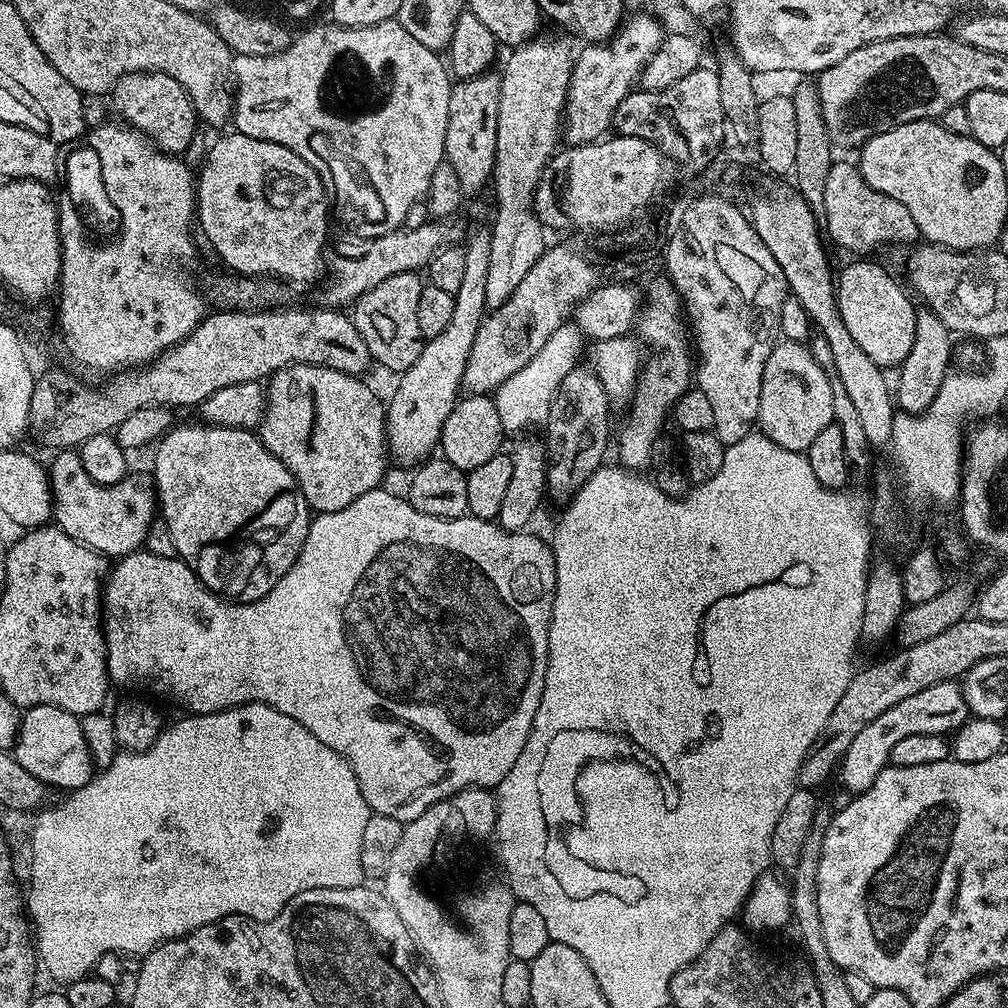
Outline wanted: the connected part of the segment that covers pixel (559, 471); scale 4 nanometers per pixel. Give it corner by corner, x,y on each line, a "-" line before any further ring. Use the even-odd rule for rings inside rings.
577,366
562,378
560,388
548,409
546,425
548,424
548,486
547,495
559,506
567,506
582,490
582,486
605,463
604,455
608,452
608,408
610,401
600,379
592,373
591,367

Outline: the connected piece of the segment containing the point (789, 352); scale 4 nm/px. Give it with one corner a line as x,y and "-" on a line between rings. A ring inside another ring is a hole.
781,339
766,358
766,370
762,374
762,402
758,406
759,431
786,450
807,453
814,437
836,419
832,405
832,381
833,377
816,361
808,344

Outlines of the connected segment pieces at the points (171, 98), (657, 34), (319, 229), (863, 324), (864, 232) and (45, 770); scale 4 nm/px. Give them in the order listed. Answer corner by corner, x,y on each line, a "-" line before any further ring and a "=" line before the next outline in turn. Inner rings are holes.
127,72
112,88
110,99
116,107
117,114
120,115
117,117
128,127
143,132
157,148
169,154
184,154
191,146
192,139
196,136
198,117
192,108
192,99
188,97
186,90
182,90
182,86
178,86
178,82
174,82
174,78
161,72
=
629,15
619,31
613,33
605,43
589,43
581,52
579,49
575,53
562,125
563,139
568,140
569,145
594,144
613,127
618,102
622,102
622,98
626,98
637,87
640,71
646,62
650,62
665,35
654,15
=
235,130
229,131
229,136
216,140
212,149
208,152
208,161
204,169
198,172
198,183
196,186
196,216
198,217
198,228
204,231
206,239
212,243
214,251
220,255
220,260
225,264
225,269
242,276
254,276
257,278
279,278
289,285
312,284
322,276
322,269
326,264
326,247
324,243
328,240
328,216
330,220
330,196
326,191
326,184
320,181
320,176
313,165
305,162
296,152
291,152
286,146
278,146
274,142
266,142
262,138
250,138
246,134
=
868,258
853,260
856,261
846,265
841,272
839,269
835,281
840,317
842,322
846,322
846,330
850,330
854,342
862,346
862,351
879,368
895,369
903,363
914,343
917,305
912,305
913,297
906,291
905,285
900,285
882,265
871,264
=
833,163
830,174
826,174
822,224
825,229
828,227
827,239
832,239
848,252
856,252
852,254
872,254
868,252
884,248
887,244
915,245
922,236
914,218
910,218
910,210
906,210
898,198
890,198
870,187
855,163
=
39,704
21,715
14,755
23,769
52,788
81,788
94,775
90,750
86,750
86,738
82,738
80,717
54,706

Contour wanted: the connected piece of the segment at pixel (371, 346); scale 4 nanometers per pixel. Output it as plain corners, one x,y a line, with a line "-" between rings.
417,273
394,274
394,278
386,278
386,282
378,282
374,290
362,294
350,312
373,361
395,374
414,366
426,343
422,330
418,330
418,302
422,299
424,285
425,281

